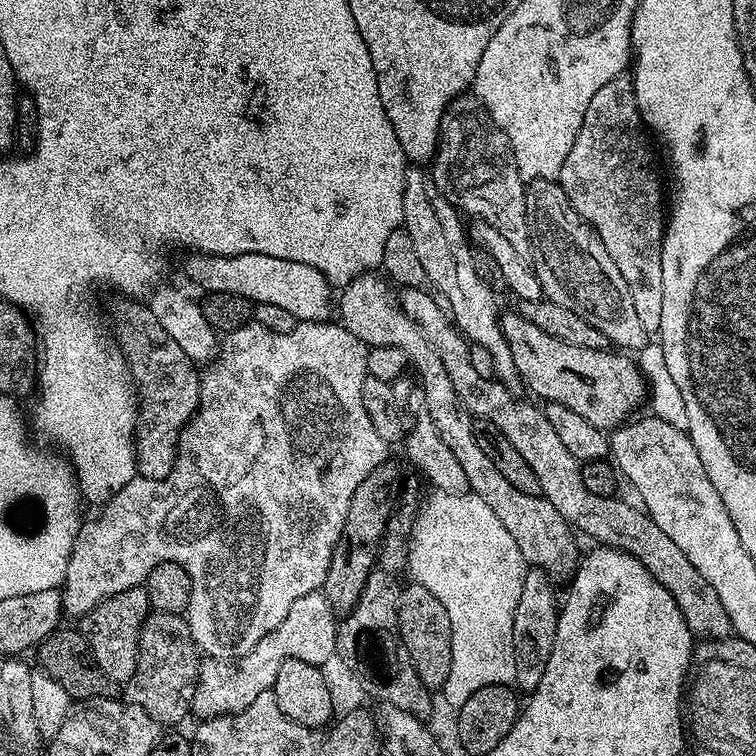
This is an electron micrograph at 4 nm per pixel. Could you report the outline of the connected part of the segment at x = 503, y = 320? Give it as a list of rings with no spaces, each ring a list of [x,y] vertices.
[[[512,310],[512,312],[503,313],[500,316],[500,329],[506,338],[506,342],[510,346],[510,354],[514,354],[514,366],[518,370],[523,387],[529,388],[536,396],[541,396],[541,401],[550,404],[561,404],[566,406],[569,410],[574,410],[574,414],[578,414],[581,418],[586,418],[586,422],[590,422],[594,426],[603,428],[605,430],[615,430],[620,427],[621,423],[627,421],[640,408],[640,403],[645,403],[646,400],[646,377],[640,370],[640,365],[635,359],[632,360],[631,355],[625,354],[620,350],[609,350],[608,348],[599,348],[598,350],[586,350],[586,346],[570,346],[570,342],[558,342],[558,338],[550,338],[550,334],[546,334],[546,330],[538,330],[538,326],[534,326],[534,322],[530,322],[524,316],[521,316],[519,311]]]

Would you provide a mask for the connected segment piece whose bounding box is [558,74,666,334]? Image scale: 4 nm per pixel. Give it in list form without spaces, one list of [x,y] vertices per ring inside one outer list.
[[[631,75],[616,76],[606,82],[606,86],[594,94],[590,106],[586,106],[578,138],[574,140],[574,146],[570,146],[570,154],[566,154],[566,162],[562,162],[558,183],[562,190],[566,190],[566,198],[570,198],[574,210],[578,210],[580,217],[600,235],[602,246],[606,246],[610,258],[614,258],[614,266],[618,266],[622,278],[626,278],[630,298],[634,298],[634,314],[638,314],[638,322],[642,322],[649,334],[656,334],[662,322],[662,242],[666,223],[666,192],[664,196],[660,176],[656,173],[656,156],[648,145],[647,135],[645,122],[636,105]]]

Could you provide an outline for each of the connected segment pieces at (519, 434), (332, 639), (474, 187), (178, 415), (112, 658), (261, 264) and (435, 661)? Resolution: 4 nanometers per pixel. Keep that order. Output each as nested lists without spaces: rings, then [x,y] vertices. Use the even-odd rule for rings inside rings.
[[[401,287],[398,299],[400,309],[406,314],[406,318],[410,318],[410,322],[414,322],[418,326],[418,330],[422,330],[422,334],[430,342],[430,346],[434,346],[434,354],[438,354],[438,358],[442,358],[442,366],[446,366],[446,374],[450,374],[450,382],[454,382],[454,390],[458,390],[458,398],[464,409],[475,419],[494,422],[494,426],[498,426],[498,430],[502,430],[502,434],[506,434],[506,438],[510,438],[510,446],[514,446],[514,450],[518,450],[518,454],[522,454],[522,458],[526,458],[526,462],[530,462],[530,470],[534,470],[534,474],[538,474],[540,495],[550,502],[550,506],[554,506],[554,510],[558,510],[558,514],[562,514],[564,521],[577,533],[585,532],[590,539],[596,540],[592,542],[597,545],[618,548],[634,558],[638,558],[638,562],[642,562],[642,566],[646,566],[646,570],[650,570],[650,574],[654,574],[654,578],[658,578],[658,582],[662,582],[662,586],[666,586],[666,590],[670,590],[670,598],[674,598],[674,602],[678,602],[678,610],[682,610],[682,618],[686,618],[686,626],[692,631],[693,637],[719,641],[731,637],[733,635],[732,623],[722,606],[722,598],[718,598],[714,586],[710,586],[710,582],[706,582],[706,578],[702,578],[702,574],[698,574],[698,569],[690,563],[690,558],[686,558],[686,554],[682,554],[681,548],[658,527],[658,522],[654,522],[654,518],[650,518],[643,507],[637,506],[635,503],[633,503],[634,505],[627,504],[624,500],[616,500],[615,495],[599,496],[590,494],[590,490],[586,490],[586,482],[582,482],[580,473],[581,461],[576,460],[574,454],[570,454],[570,450],[566,450],[566,446],[562,446],[558,433],[554,430],[554,426],[550,426],[543,411],[532,404],[519,404],[512,397],[515,396],[513,389],[495,378],[491,380],[482,378],[482,374],[478,374],[478,370],[474,370],[473,364],[470,363],[469,341],[464,333],[456,327],[456,321],[446,311],[445,305],[431,291],[423,288]]]
[[[323,591],[311,592],[306,594],[304,598],[298,598],[298,602],[294,602],[294,606],[290,606],[290,614],[286,614],[286,618],[282,618],[282,622],[278,622],[278,626],[274,630],[270,630],[270,634],[266,634],[266,638],[262,638],[262,642],[258,642],[258,646],[254,646],[254,650],[250,650],[245,656],[239,656],[237,660],[204,658],[199,661],[196,689],[192,695],[190,705],[191,711],[193,713],[197,712],[197,717],[200,718],[225,716],[228,712],[241,712],[246,706],[250,706],[250,702],[254,702],[254,698],[258,698],[258,694],[271,689],[274,678],[278,678],[278,669],[282,666],[282,662],[290,658],[298,658],[302,662],[324,666],[324,663],[331,656],[333,659],[337,655],[337,627],[337,613],[333,612],[330,602],[324,597]]]
[[[475,95],[457,96],[440,123],[440,143],[430,161],[432,183],[461,213],[497,228],[521,254],[529,251],[526,222],[526,182],[520,176],[512,143]]]
[[[128,298],[116,308],[116,332],[114,339],[120,345],[120,353],[128,363],[133,385],[138,387],[136,409],[136,470],[139,479],[161,480],[170,474],[176,461],[176,446],[187,424],[192,421],[200,404],[200,376],[193,361],[182,354],[182,348],[149,310],[147,303]]]
[[[139,587],[107,596],[105,600],[99,600],[85,616],[79,617],[78,630],[86,638],[98,670],[102,670],[102,674],[118,686],[123,686],[130,674],[134,674],[140,657],[140,631],[149,611],[148,594],[143,587]]]
[[[247,252],[246,254],[238,254],[237,256],[209,256],[207,254],[192,254],[188,260],[188,276],[197,284],[200,288],[205,288],[205,293],[211,294],[214,292],[225,292],[226,294],[238,294],[242,298],[252,301],[253,305],[265,304],[266,306],[279,306],[289,311],[290,314],[294,314],[294,318],[297,322],[324,322],[329,319],[328,316],[333,315],[334,312],[334,292],[330,287],[327,278],[325,278],[321,272],[314,266],[306,266],[306,262],[290,262],[286,258],[273,258],[270,254],[254,254],[253,252]]]
[[[408,582],[408,585],[405,583],[400,589],[396,613],[400,637],[406,646],[406,654],[410,654],[410,662],[414,662],[414,670],[418,670],[418,678],[422,678],[430,690],[443,689],[446,678],[450,678],[452,661],[452,631],[446,606],[442,606],[442,602],[438,602],[438,598],[434,598],[426,586]]]

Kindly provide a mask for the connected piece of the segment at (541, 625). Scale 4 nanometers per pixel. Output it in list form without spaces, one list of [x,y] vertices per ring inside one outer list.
[[[529,567],[522,578],[522,594],[514,610],[514,670],[515,687],[524,694],[531,694],[538,682],[542,682],[546,662],[550,662],[550,650],[554,650],[554,634],[558,630],[560,610],[552,584],[553,577],[541,568]]]

